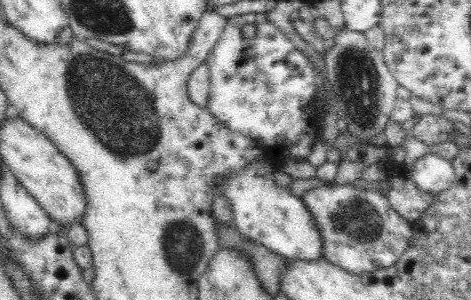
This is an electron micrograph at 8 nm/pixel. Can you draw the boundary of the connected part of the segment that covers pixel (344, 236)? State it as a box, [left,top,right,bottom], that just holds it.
[300,184,414,273]

